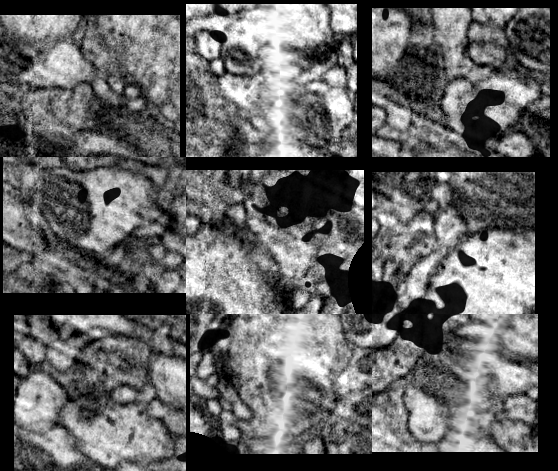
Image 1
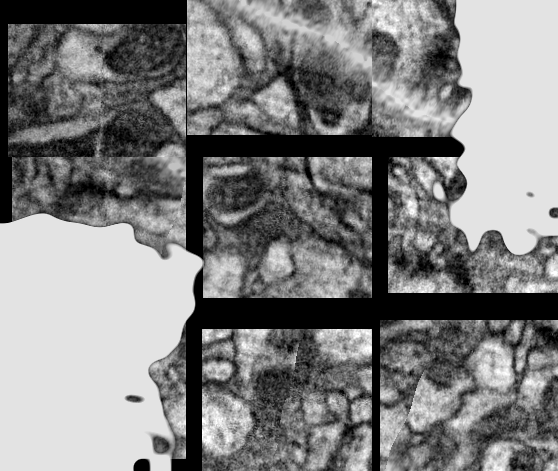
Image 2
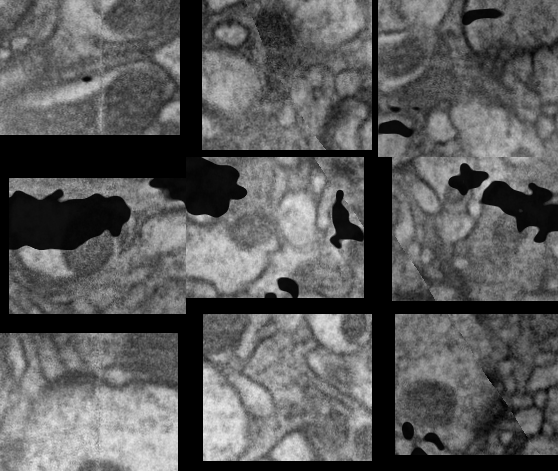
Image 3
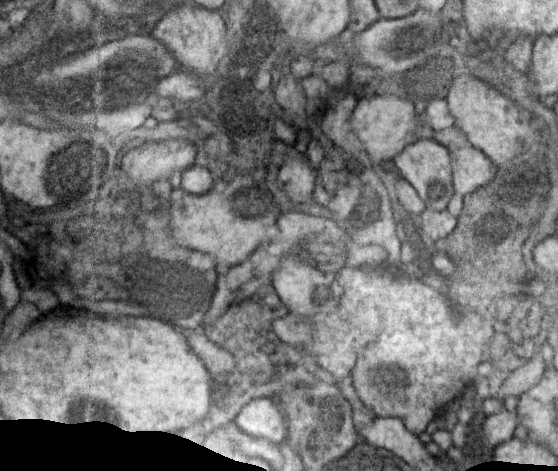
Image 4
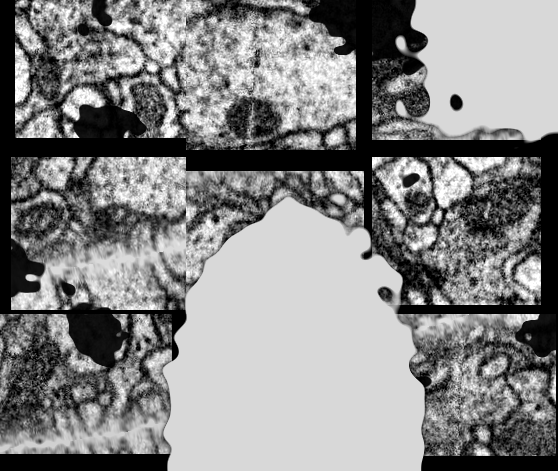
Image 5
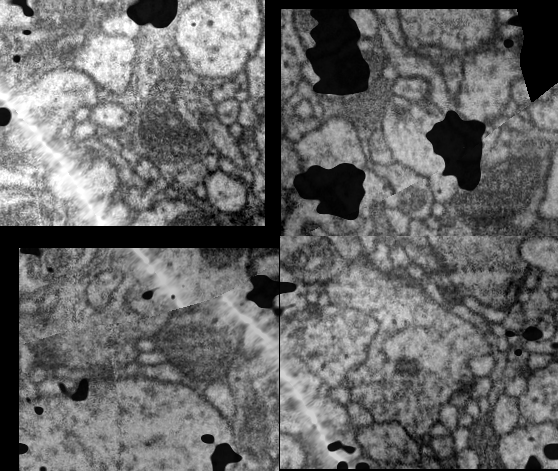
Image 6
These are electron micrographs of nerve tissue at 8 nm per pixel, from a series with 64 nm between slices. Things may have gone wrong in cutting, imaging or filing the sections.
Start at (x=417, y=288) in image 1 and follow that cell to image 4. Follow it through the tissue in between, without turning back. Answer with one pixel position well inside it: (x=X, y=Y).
(x=218, y=361)

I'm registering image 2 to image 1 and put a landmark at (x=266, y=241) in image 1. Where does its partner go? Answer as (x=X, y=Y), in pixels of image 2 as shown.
(x=47, y=205)

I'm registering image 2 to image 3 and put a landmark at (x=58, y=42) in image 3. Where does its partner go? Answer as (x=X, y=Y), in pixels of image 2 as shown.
(x=58, y=79)

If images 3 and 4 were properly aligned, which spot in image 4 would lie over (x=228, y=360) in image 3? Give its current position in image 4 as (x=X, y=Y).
(x=195, y=325)

